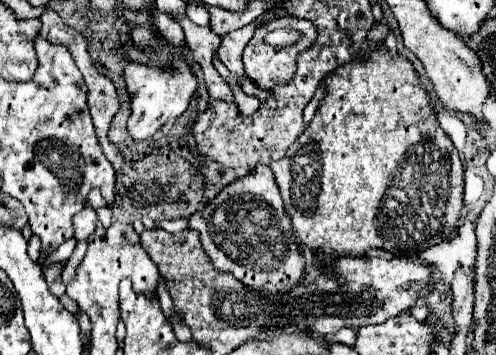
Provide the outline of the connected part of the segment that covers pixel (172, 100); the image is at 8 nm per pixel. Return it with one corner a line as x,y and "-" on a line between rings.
180,54
172,56
172,64
168,68
130,62
124,70
124,78
132,96
132,116
128,120
128,132
136,140
152,136
166,124
168,118
178,118
180,114
184,114
198,86
192,68
182,60

